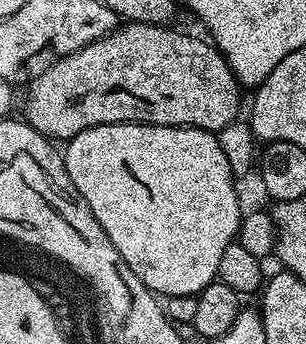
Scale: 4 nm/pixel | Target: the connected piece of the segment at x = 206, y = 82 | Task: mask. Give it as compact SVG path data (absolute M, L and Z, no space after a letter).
M132 22L122 23L110 34L83 46L77 52L72 52L66 56L61 56L47 70L43 70L38 76L34 76L28 85L29 93L25 96L24 119L28 121L35 130L45 137L52 138L57 142L68 142L74 140L80 132L95 126L104 124L158 124L159 126L175 126L176 128L202 128L211 133L218 133L223 130L223 126L234 123L241 112L241 92L242 85L238 84L231 66L225 61L221 51L216 44L208 39L200 40L197 36L188 36L185 32L176 32L173 26L164 24L135 24Z

